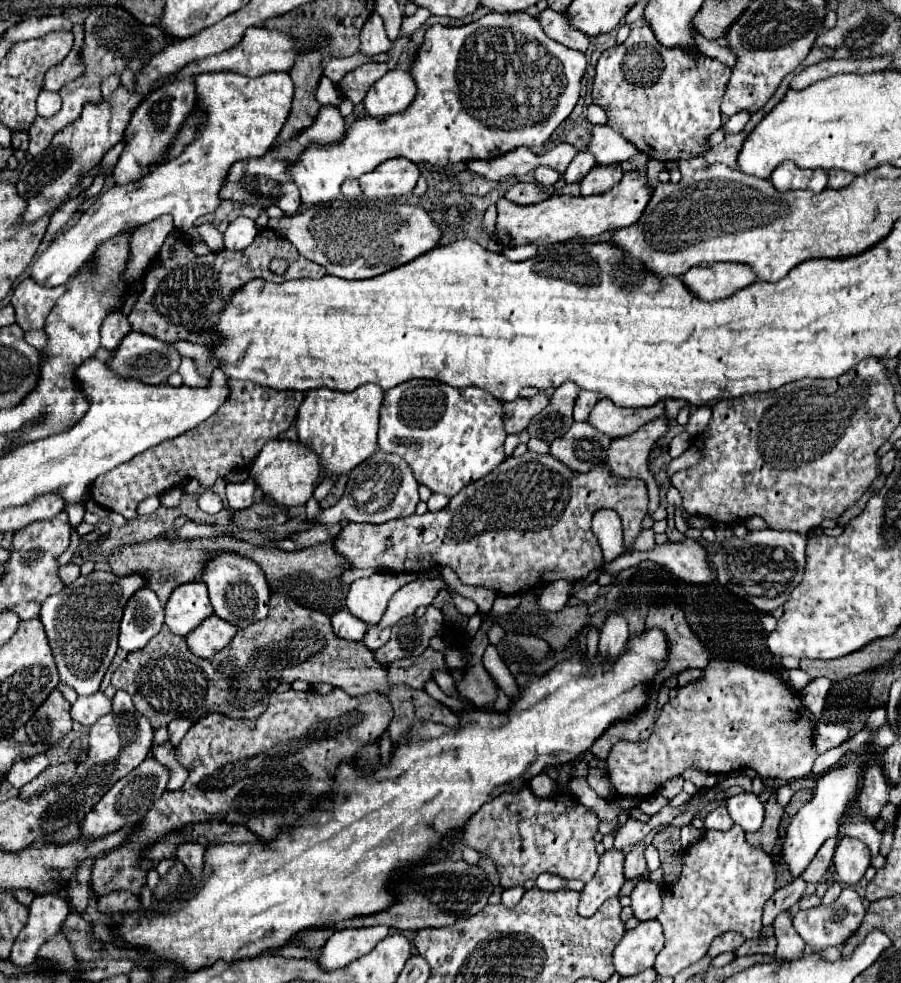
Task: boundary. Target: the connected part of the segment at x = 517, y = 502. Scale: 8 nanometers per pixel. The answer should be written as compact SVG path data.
M525 453L521 457L507 457L503 461L503 465L499 465L495 471L491 471L487 477L467 485L467 489L461 489L445 509L437 511L437 513L425 513L425 515L411 515L407 519L395 519L383 525L371 525L371 523L349 523L347 527L341 529L341 533L333 539L333 547L335 553L339 553L349 569L375 569L379 573L423 573L423 571L431 571L431 569L445 569L451 567L455 569L457 577L465 583L465 585L477 585L477 587L485 587L495 591L497 595L523 595L529 593L531 589L543 585L549 585L553 581L565 579L565 581L585 581L595 569L599 569L603 565L603 551L595 539L595 535L591 533L591 517L595 511L611 507L619 513L621 521L623 521L623 533L625 533L625 549L631 553L633 543L637 539L637 535L641 533L641 521L647 515L647 485L643 479L635 477L635 479L615 479L609 475L609 469L605 469L603 463L595 465L589 473L571 473L561 461L555 461L551 455L537 455L537 453Z

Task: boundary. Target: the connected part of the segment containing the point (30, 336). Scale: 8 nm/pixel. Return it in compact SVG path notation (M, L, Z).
M35 331L35 333L25 333L25 337L27 337L27 343L31 345L31 347L35 347L35 349L39 349L39 351L45 351L45 347L47 347L47 333L45 331Z

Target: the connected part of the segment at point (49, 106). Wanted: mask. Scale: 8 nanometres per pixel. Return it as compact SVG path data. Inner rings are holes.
M43 89L39 93L39 99L37 99L37 113L41 117L51 117L59 109L61 109L61 97L59 97L59 93L53 93L53 91Z

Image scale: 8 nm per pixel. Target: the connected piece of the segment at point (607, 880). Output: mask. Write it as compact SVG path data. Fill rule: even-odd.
M609 849L601 855L595 877L581 891L579 915L591 917L603 905L603 901L607 901L609 897L619 897L619 891L625 883L623 861L625 855L619 849Z

